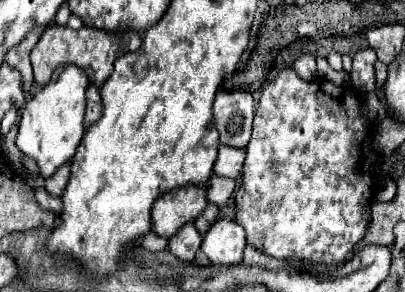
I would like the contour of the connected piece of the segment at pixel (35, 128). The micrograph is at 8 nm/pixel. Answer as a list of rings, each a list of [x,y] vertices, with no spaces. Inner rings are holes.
[[[64,66],[48,86],[34,92],[34,96],[26,102],[22,116],[20,116],[20,130],[16,136],[18,150],[26,156],[36,160],[42,178],[50,178],[62,164],[70,162],[76,146],[84,134],[84,108],[86,108],[86,74],[76,66]]]

